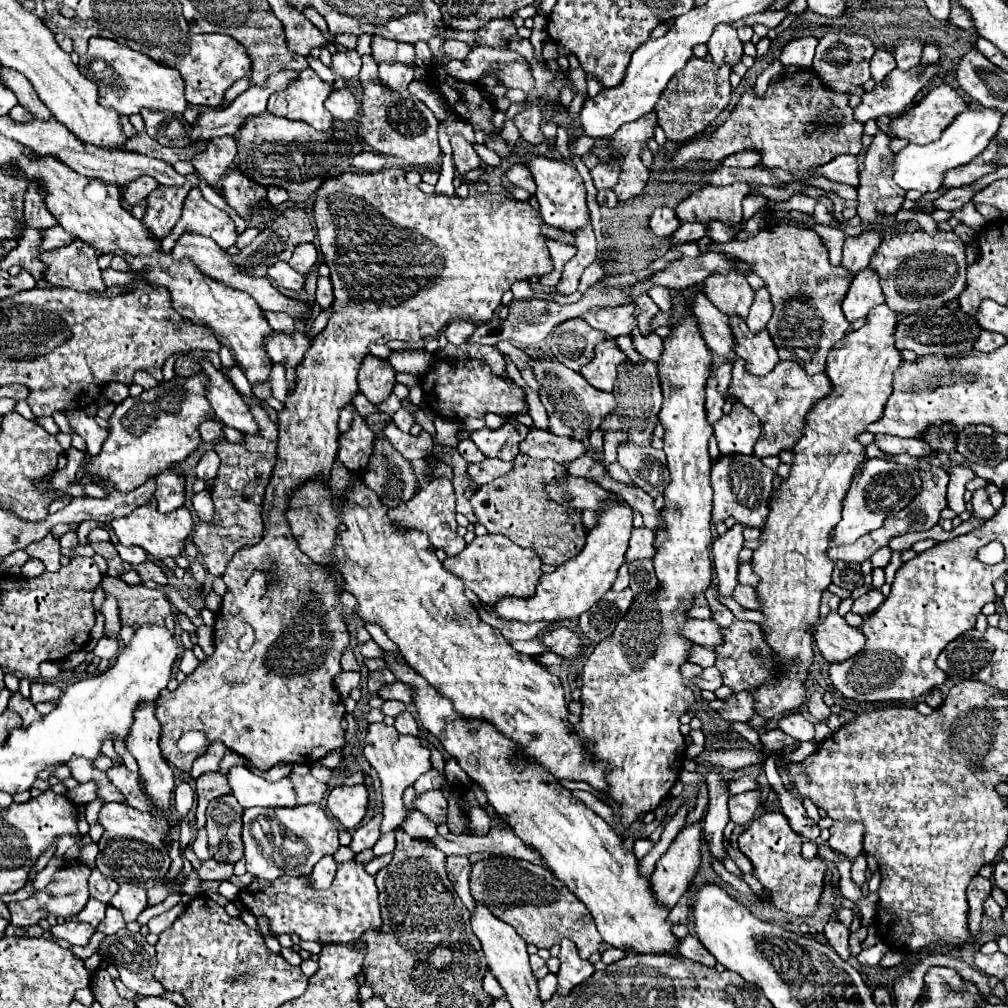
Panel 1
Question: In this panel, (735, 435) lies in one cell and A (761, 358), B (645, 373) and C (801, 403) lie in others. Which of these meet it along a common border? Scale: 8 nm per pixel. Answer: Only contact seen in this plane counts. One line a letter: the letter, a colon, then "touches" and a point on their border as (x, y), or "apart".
A: apart
B: apart
C: touches (757, 418)

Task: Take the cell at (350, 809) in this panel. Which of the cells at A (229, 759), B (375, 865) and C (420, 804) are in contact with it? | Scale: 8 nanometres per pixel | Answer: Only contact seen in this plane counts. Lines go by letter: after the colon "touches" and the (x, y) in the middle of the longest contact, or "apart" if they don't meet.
A: apart
B: apart
C: apart

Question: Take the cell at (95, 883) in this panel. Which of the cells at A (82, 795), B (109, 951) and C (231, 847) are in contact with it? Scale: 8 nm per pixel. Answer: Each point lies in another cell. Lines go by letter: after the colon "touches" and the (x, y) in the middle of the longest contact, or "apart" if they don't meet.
A: apart
B: apart
C: apart

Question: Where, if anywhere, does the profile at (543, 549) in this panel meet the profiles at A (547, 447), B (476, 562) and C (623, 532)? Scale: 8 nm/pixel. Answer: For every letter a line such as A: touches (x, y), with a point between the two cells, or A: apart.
A: touches (542, 459)
B: touches (518, 545)
C: touches (578, 552)

